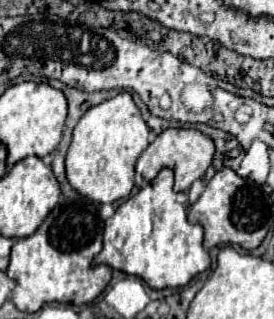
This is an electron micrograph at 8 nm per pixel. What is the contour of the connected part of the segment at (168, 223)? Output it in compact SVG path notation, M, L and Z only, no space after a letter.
M161 170L155 180L143 186L105 220L103 250L95 256L93 264L107 264L125 274L139 276L153 290L187 286L193 276L211 266L209 252L203 248L203 228L199 224L189 224L185 206L177 204L173 170Z

